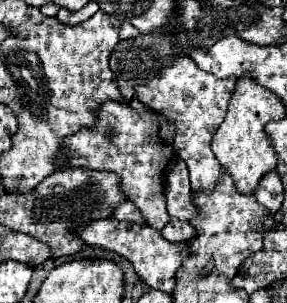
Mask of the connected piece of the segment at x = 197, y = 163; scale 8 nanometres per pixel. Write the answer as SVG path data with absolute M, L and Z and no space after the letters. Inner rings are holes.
M184 55L184 57L176 57L172 65L164 67L156 79L136 87L136 97L140 103L164 115L170 123L176 123L174 153L186 161L194 191L208 191L218 183L220 163L216 161L210 143L214 131L218 129L218 125L222 123L228 111L234 85L236 85L236 77L214 79L212 73L198 69L198 65Z

